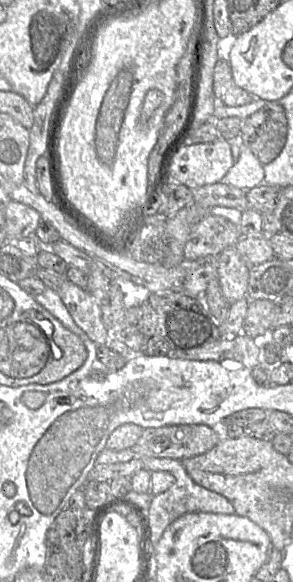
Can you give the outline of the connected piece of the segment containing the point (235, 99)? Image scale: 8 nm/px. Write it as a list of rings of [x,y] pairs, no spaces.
[[[225,48],[214,68],[213,92],[218,100],[230,107],[243,106],[260,99],[235,84],[228,61],[228,49]]]

